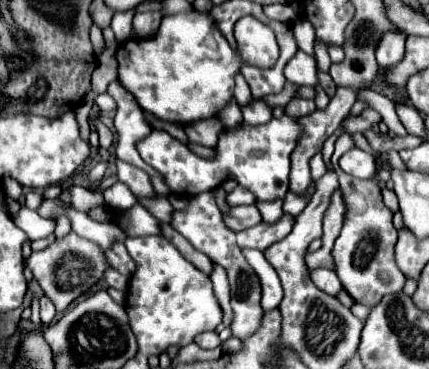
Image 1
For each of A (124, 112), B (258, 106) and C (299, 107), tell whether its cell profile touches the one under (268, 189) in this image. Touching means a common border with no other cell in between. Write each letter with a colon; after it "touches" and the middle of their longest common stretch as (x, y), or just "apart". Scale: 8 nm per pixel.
A: touches (137, 147)
B: touches (256, 126)
C: touches (290, 116)

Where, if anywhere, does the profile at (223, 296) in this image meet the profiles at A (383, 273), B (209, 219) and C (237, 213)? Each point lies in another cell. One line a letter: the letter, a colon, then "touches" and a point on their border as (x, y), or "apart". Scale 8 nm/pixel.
A: apart
B: touches (229, 290)
C: apart

